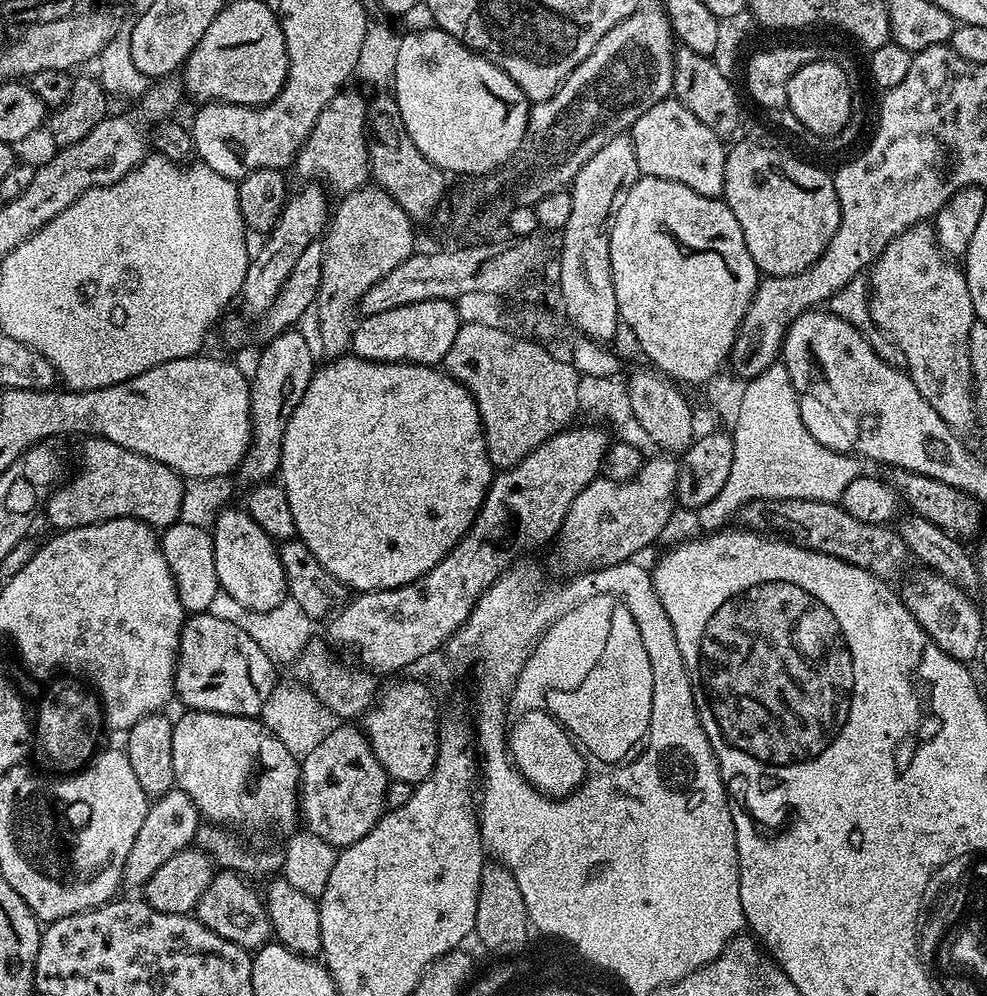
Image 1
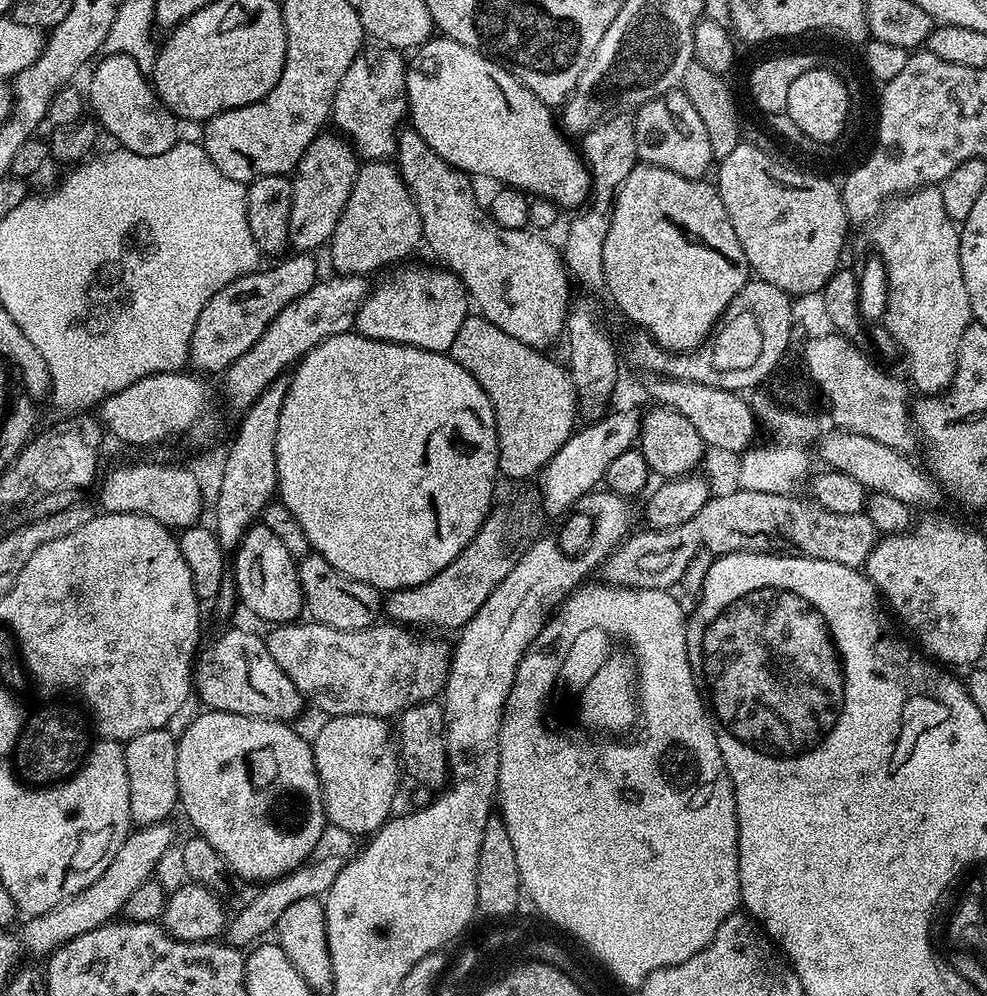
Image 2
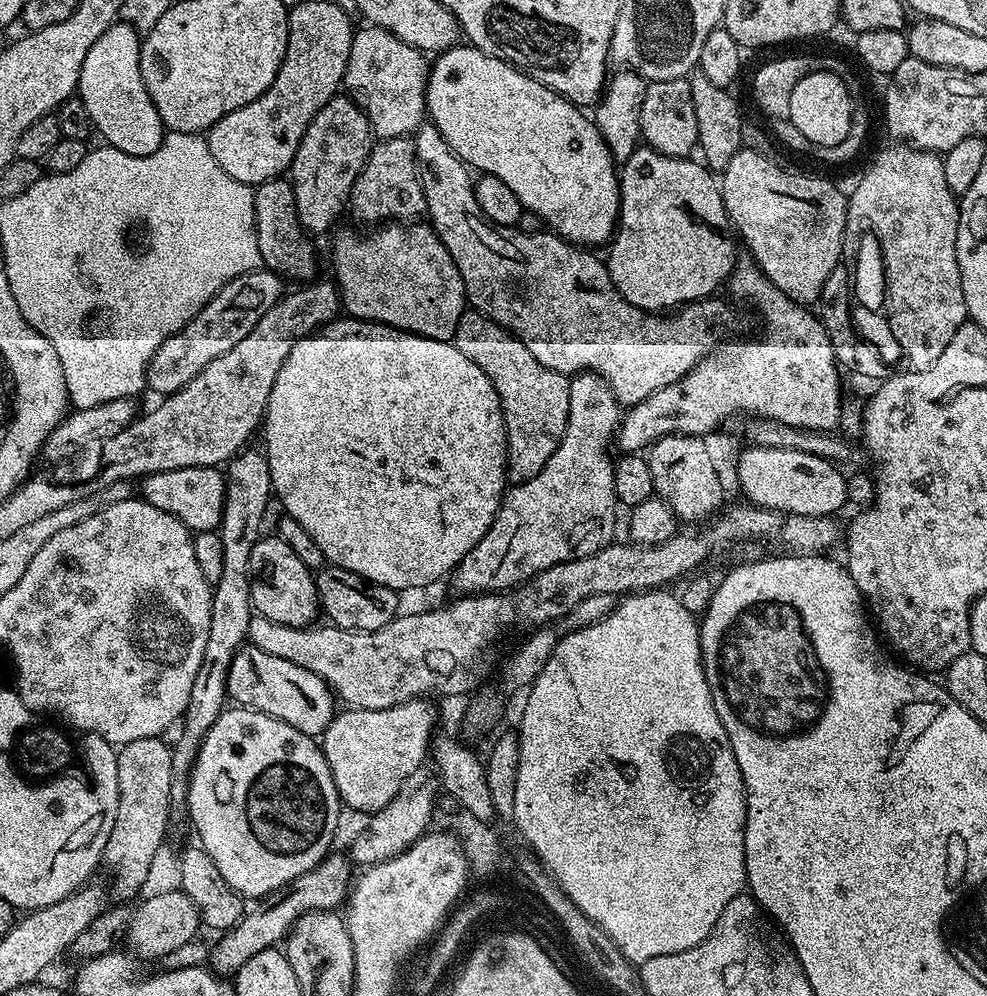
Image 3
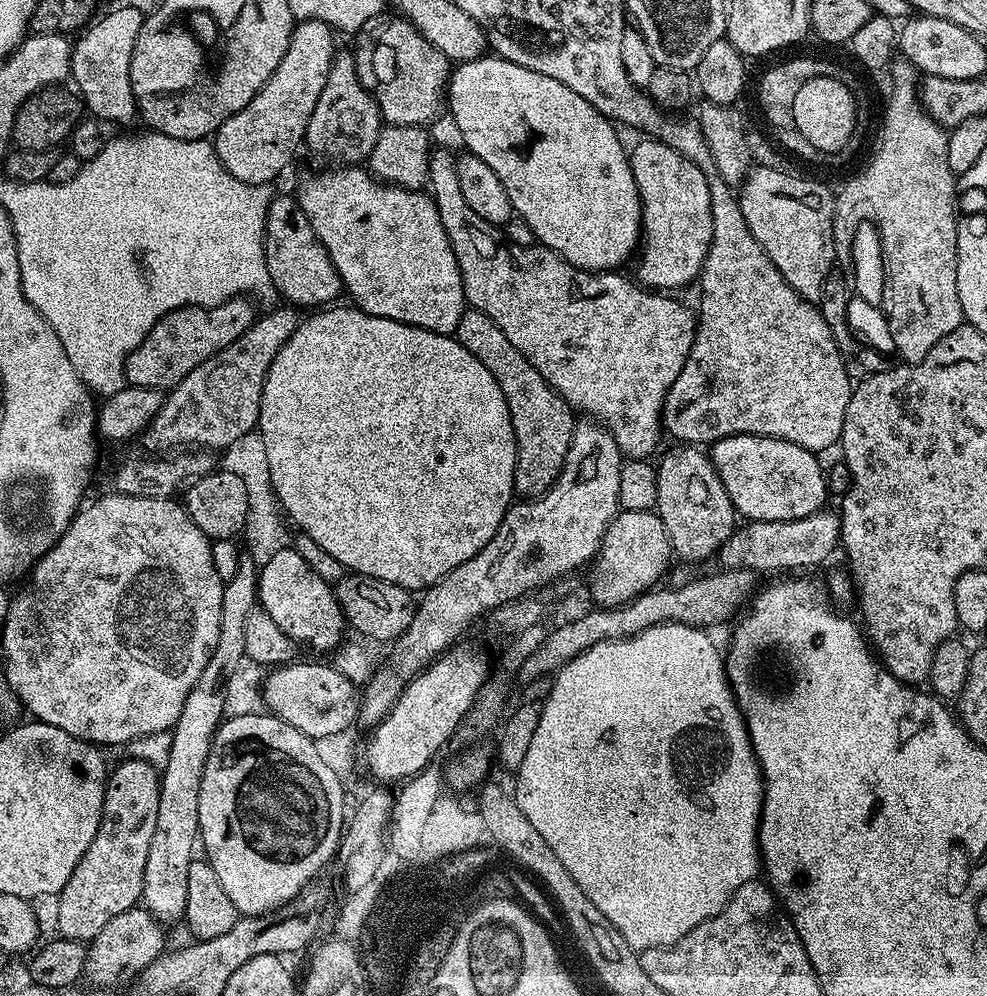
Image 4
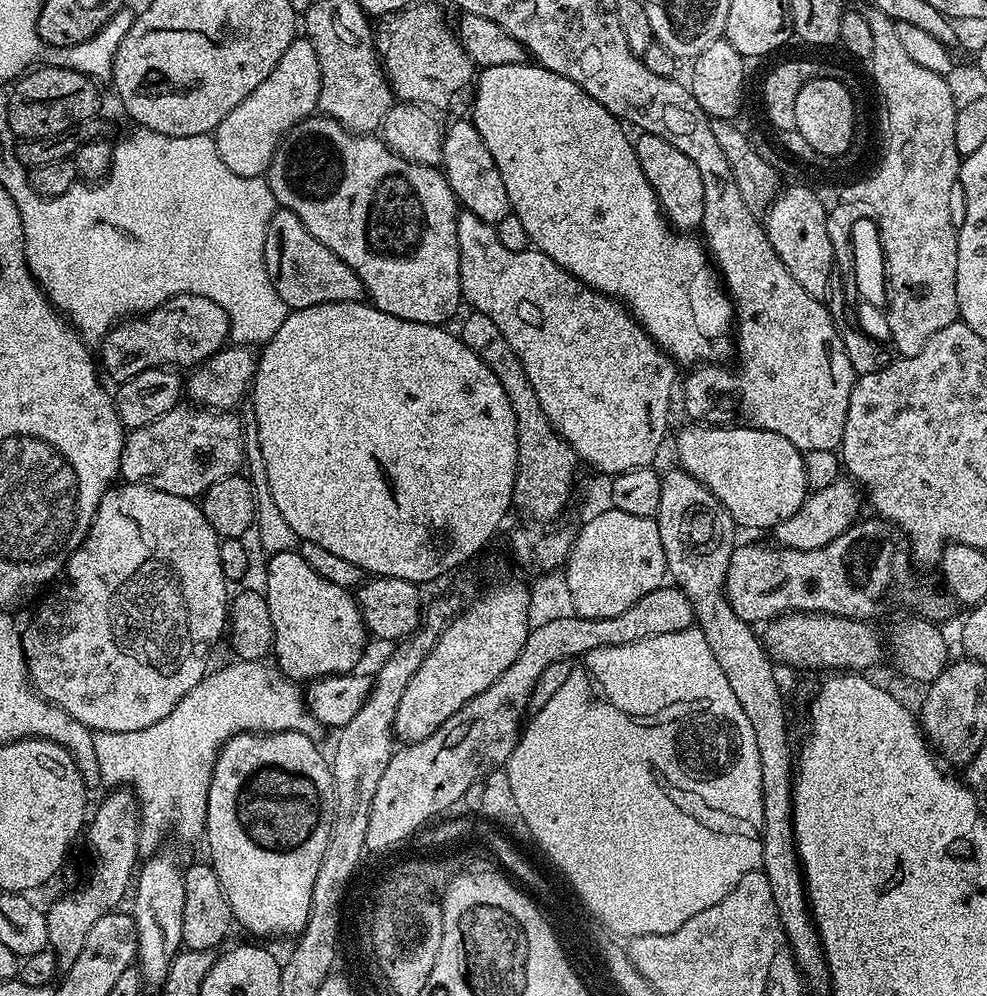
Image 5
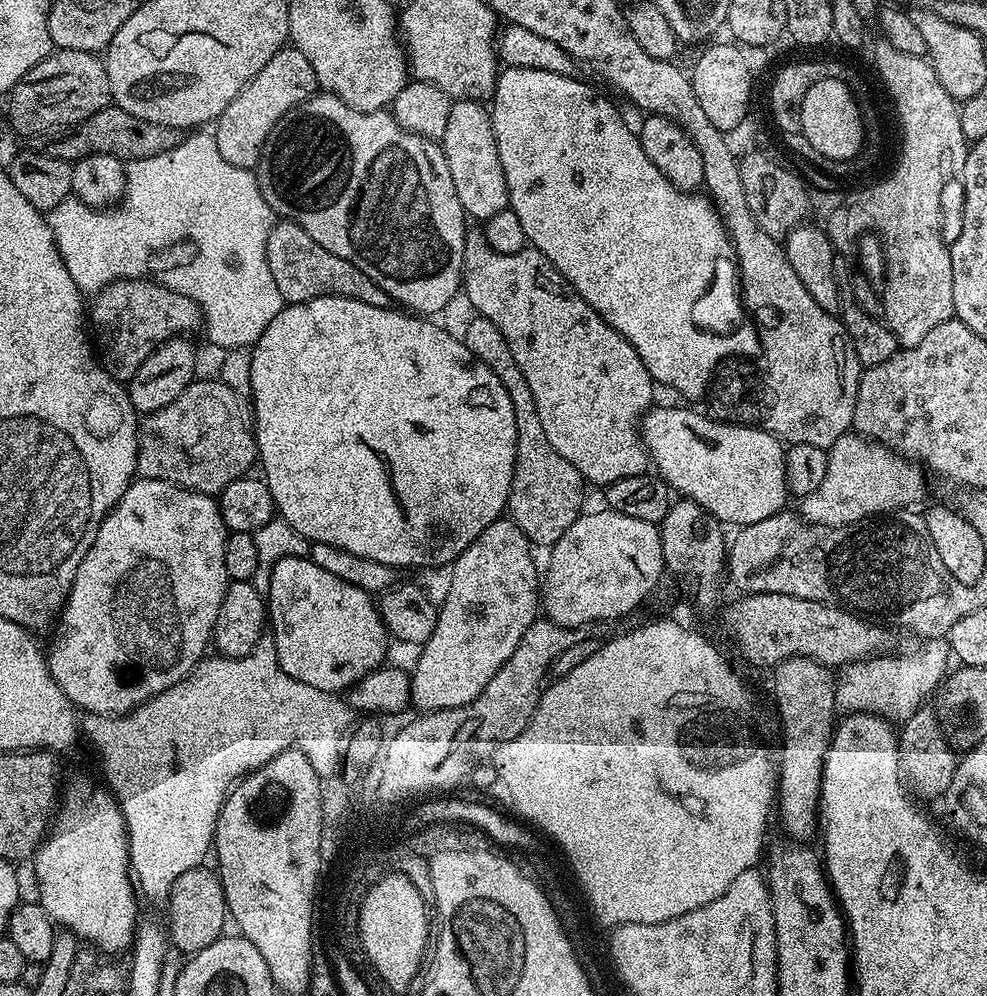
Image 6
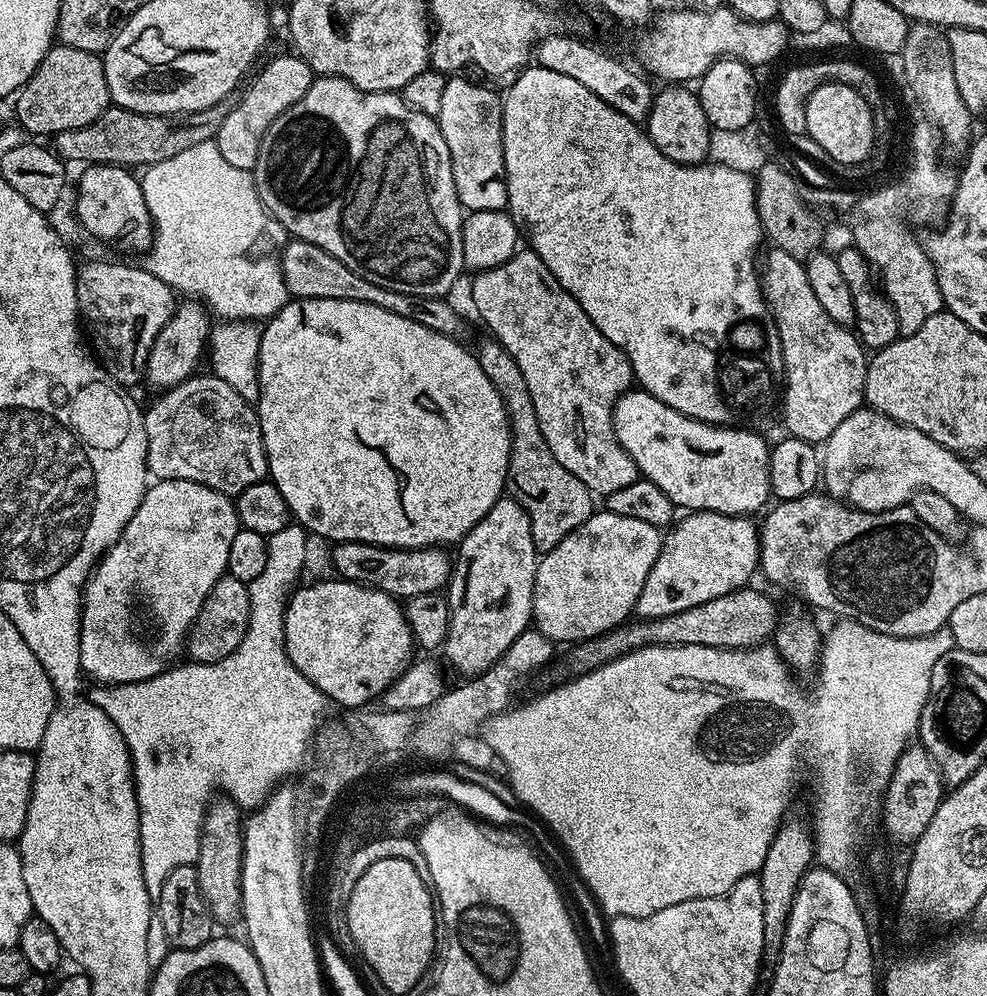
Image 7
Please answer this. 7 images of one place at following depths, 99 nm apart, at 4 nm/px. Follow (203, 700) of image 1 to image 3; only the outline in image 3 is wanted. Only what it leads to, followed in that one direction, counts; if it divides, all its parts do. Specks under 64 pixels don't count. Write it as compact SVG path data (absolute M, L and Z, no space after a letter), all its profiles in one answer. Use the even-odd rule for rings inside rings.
M246 644L236 652L227 678L228 696L241 707L278 718L313 738L323 735L336 713L335 693L312 671Z

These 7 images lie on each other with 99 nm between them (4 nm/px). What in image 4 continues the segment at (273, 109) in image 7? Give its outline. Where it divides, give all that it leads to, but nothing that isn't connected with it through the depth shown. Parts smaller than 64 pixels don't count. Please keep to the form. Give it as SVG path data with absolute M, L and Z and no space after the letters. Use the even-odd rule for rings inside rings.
M299 21L293 27L290 46L286 46L286 54L282 54L282 62L278 62L278 70L270 74L262 90L258 90L258 94L250 98L246 107L238 110L238 114L226 118L226 122L222 122L222 126L216 129L214 133L216 157L235 178L250 184L271 185L272 179L291 162L292 155L299 150L300 144L302 148L308 135L310 114L314 114L314 106L318 106L322 86L326 86L332 59L336 57L338 51L338 45L332 34L334 34L334 28L326 21Z

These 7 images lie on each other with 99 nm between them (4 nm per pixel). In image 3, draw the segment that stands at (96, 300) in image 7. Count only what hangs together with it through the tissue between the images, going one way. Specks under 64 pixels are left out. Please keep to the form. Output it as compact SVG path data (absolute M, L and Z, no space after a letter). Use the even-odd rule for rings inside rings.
M257 270L234 278L178 334L166 338L148 367L147 387L167 397L186 386L204 367L220 355L232 350L250 334L255 324L282 297L281 277L275 272Z

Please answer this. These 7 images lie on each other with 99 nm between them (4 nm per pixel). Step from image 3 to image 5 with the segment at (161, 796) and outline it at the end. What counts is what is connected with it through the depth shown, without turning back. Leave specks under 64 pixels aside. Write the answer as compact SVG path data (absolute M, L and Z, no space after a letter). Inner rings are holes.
M124 786L109 792L112 793L97 806L96 813L94 808L86 824L86 836L88 832L88 844L92 847L93 856L88 881L81 888L58 897L46 908L48 948L55 952L57 965L64 970L74 966L74 958L78 958L78 953L82 951L86 934L90 934L94 922L123 905L120 903L133 887L134 869L141 859L140 803L136 801L136 793Z

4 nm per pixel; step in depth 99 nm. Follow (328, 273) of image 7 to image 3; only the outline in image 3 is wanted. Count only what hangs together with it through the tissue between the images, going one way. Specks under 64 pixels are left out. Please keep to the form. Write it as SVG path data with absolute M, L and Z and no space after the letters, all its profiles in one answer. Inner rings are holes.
M291 179L268 180L264 184L255 185L254 189L254 218L256 219L258 247L261 250L263 267L267 271L275 272L285 281L311 281L316 276L314 275L316 248L312 245L313 237L304 231L302 222L296 213L296 199Z

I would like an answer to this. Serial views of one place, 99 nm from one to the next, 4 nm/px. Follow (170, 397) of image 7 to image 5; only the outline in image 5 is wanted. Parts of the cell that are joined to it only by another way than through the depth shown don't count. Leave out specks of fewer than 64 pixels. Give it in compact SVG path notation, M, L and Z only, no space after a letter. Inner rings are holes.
M176 405L157 421L133 429L125 437L120 459L120 476L125 483L148 485L168 494L195 499L214 483L235 475L243 467L246 443L236 414L188 406Z

